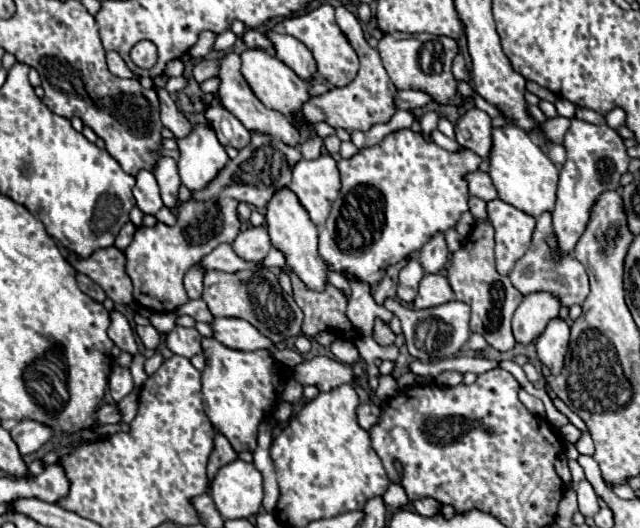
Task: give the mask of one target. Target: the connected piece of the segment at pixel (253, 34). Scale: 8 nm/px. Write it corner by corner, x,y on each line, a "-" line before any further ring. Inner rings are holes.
247,29
247,41
245,41
247,47
255,47
255,49
263,49
267,51
269,55
275,55
275,47
273,43
269,41
267,33
265,31
259,31
259,29

